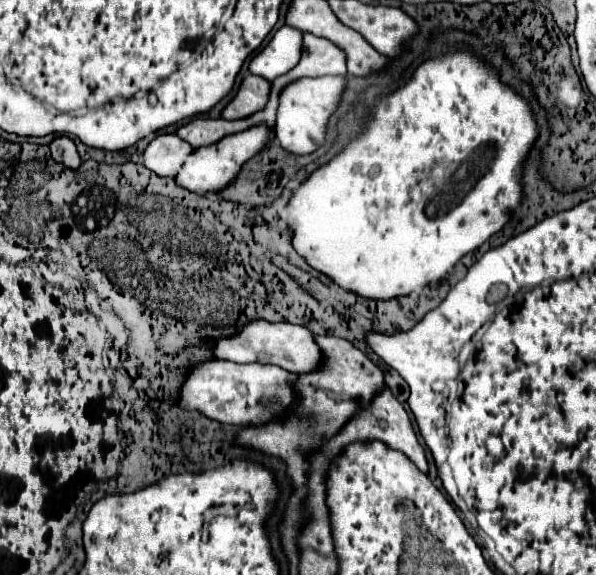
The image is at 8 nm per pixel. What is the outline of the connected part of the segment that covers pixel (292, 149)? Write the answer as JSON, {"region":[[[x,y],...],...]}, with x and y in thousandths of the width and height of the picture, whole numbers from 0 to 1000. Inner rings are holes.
{"region":[[[512,134],[475,155],[465,193],[465,242],[482,266],[522,270],[542,256],[552,203],[565,193],[579,151],[579,134]]]}

